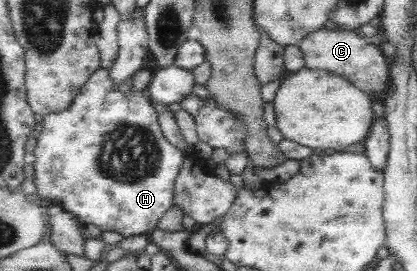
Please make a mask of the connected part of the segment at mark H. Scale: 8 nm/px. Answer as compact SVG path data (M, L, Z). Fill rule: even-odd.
M101 66L97 72L83 85L82 91L79 92L75 102L70 109L57 114L47 114L40 116L40 135L33 155L36 158L34 164L34 185L36 192L42 199L48 199L51 203L62 206L65 210L72 212L80 221L86 224L94 224L102 232L119 232L123 236L135 236L135 234L144 234L148 236L157 228L159 220L163 218L163 214L173 208L175 195L175 182L178 181L181 169L186 162L186 155L181 148L171 144L162 132L162 126L159 124L159 113L156 110L155 103L148 96L148 88L153 80L154 70L141 69L135 73L130 80L132 84L132 92L130 95L123 94L121 90L116 89L115 83L110 75L110 70Z

